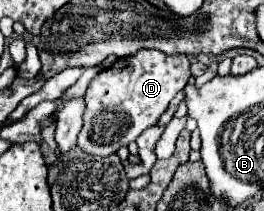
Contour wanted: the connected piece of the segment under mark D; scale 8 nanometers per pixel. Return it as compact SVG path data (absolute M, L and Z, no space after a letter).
M142 49L132 57L118 59L112 67L102 69L88 85L84 95L84 125L78 133L78 147L88 155L108 157L116 153L120 147L128 147L128 143L136 141L148 127L156 125L160 115L168 109L170 101L176 97L178 91L186 87L190 79L190 61L186 55L166 55L158 49Z

